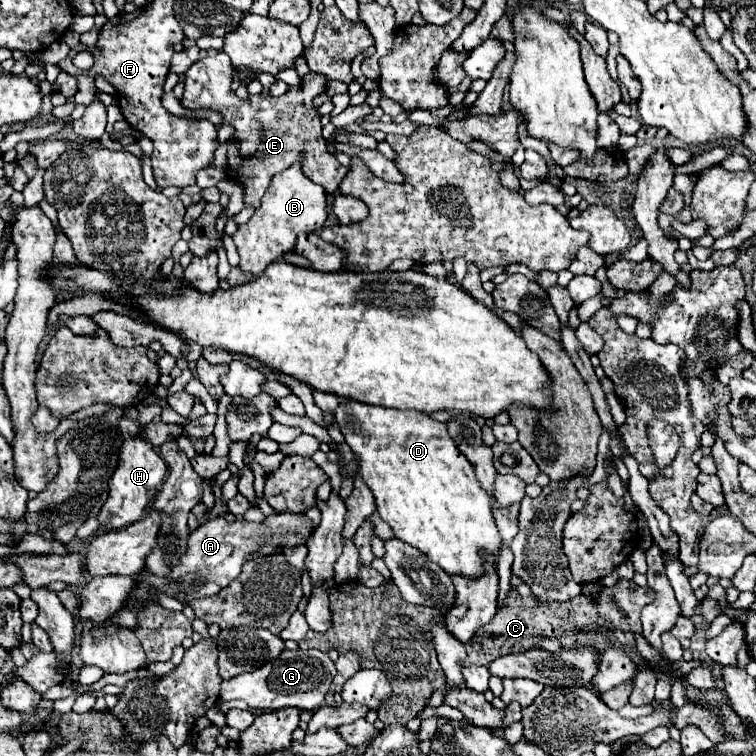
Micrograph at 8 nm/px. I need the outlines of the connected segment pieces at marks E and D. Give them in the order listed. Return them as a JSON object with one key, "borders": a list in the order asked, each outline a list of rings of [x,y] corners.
{"borders":[[[[222,50],[202,58],[186,72],[186,86],[180,104],[186,110],[218,110],[222,114],[222,124],[234,128],[226,152],[226,170],[228,174],[234,174],[230,178],[244,186],[244,202],[250,204],[234,216],[234,222],[244,224],[254,214],[254,208],[260,206],[260,198],[264,196],[272,176],[280,170],[286,170],[294,162],[302,164],[302,172],[306,178],[324,186],[328,194],[336,194],[342,178],[348,174],[348,168],[342,166],[336,156],[328,152],[326,140],[322,138],[318,106],[314,106],[314,98],[326,92],[330,78],[322,78],[322,74],[310,72],[302,76],[300,86],[290,86],[280,98],[250,96],[250,100],[240,100],[230,88],[232,72],[234,66]]],[[[344,398],[334,416],[346,438],[346,444],[358,458],[362,480],[376,498],[376,510],[380,518],[390,524],[394,536],[424,552],[450,576],[462,574],[468,578],[478,578],[482,574],[482,556],[478,552],[482,548],[488,552],[498,552],[502,540],[492,518],[490,496],[480,488],[474,468],[470,462],[466,462],[466,456],[458,450],[458,446],[454,446],[446,424],[416,410],[370,406],[352,398]]]]}

